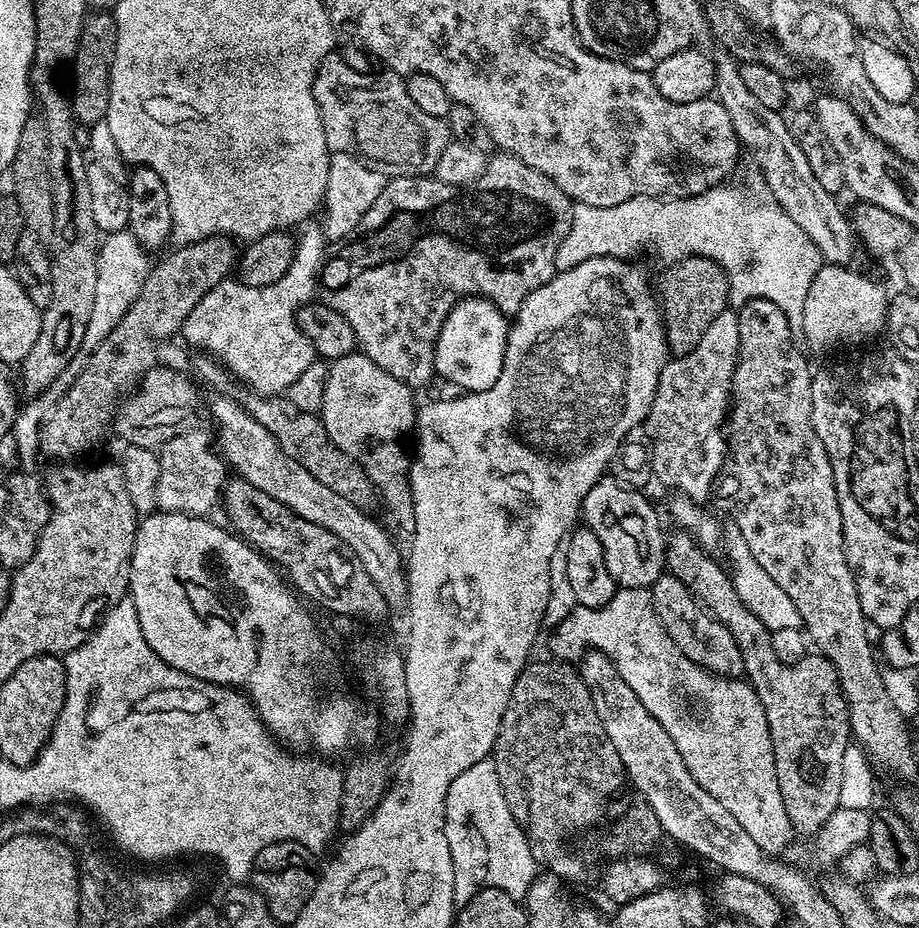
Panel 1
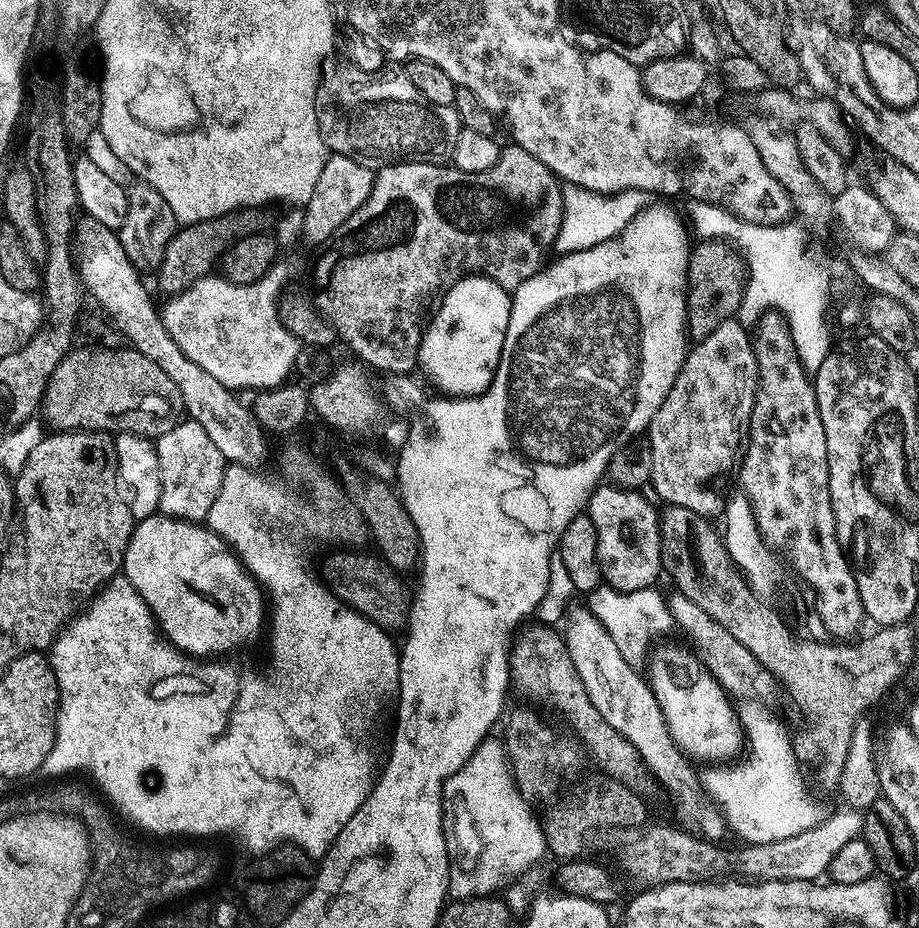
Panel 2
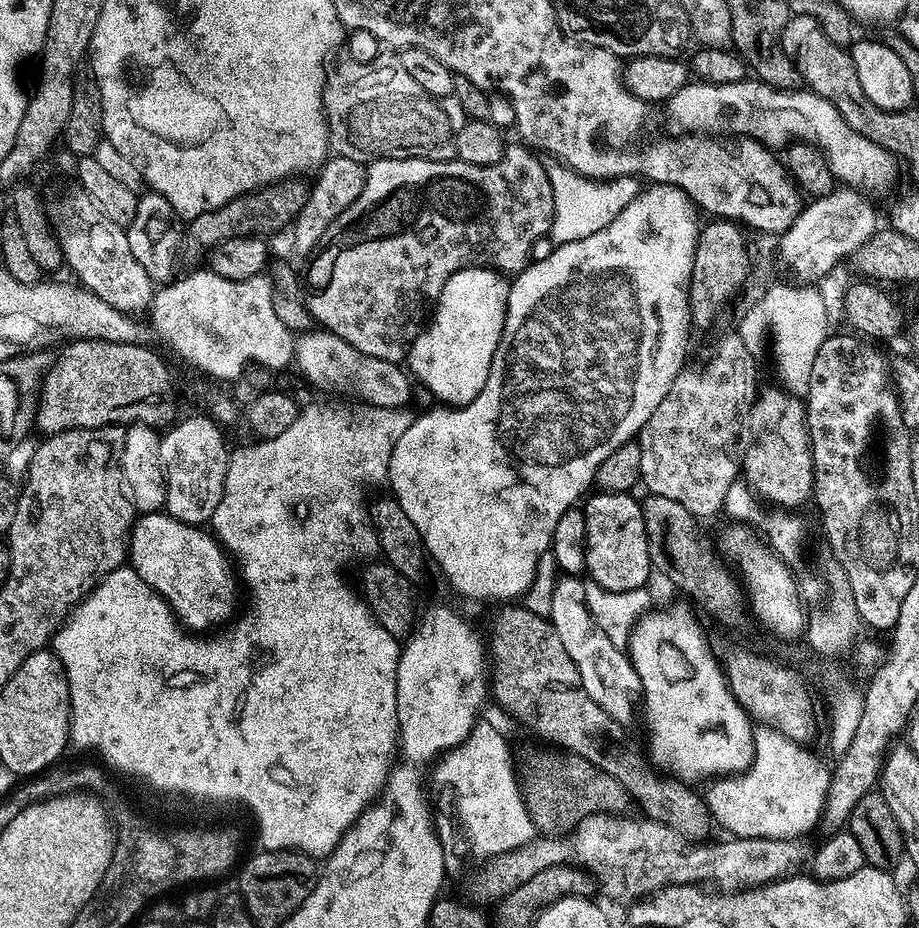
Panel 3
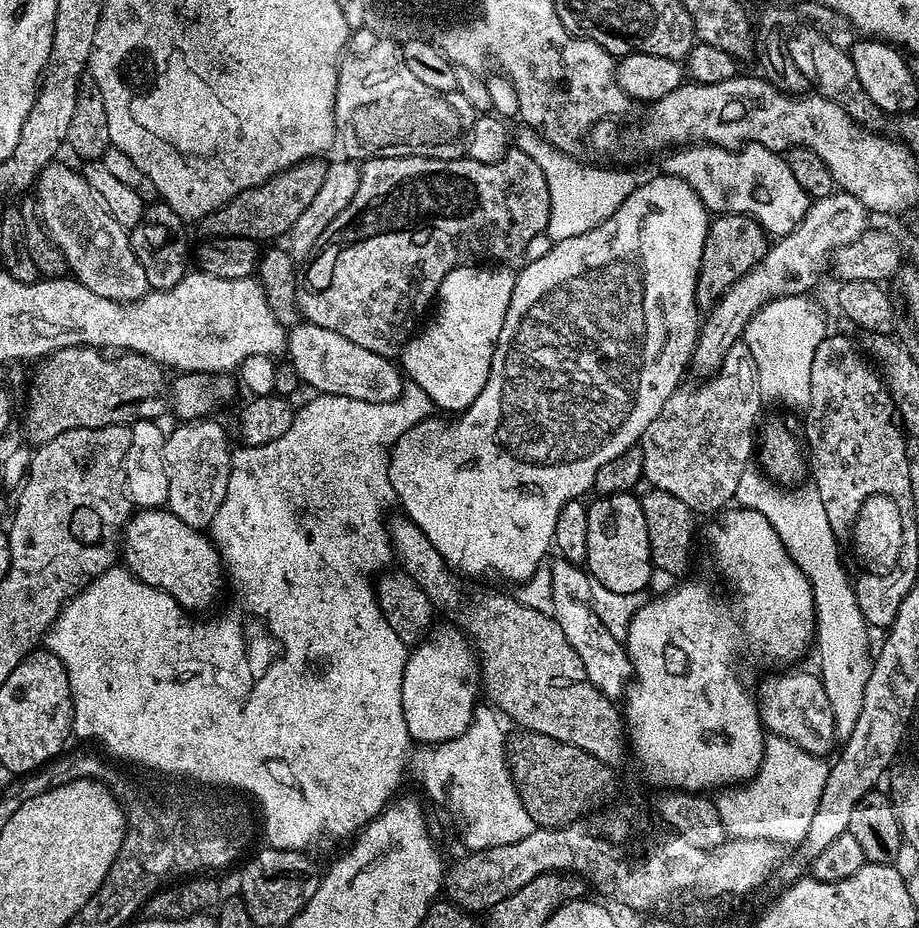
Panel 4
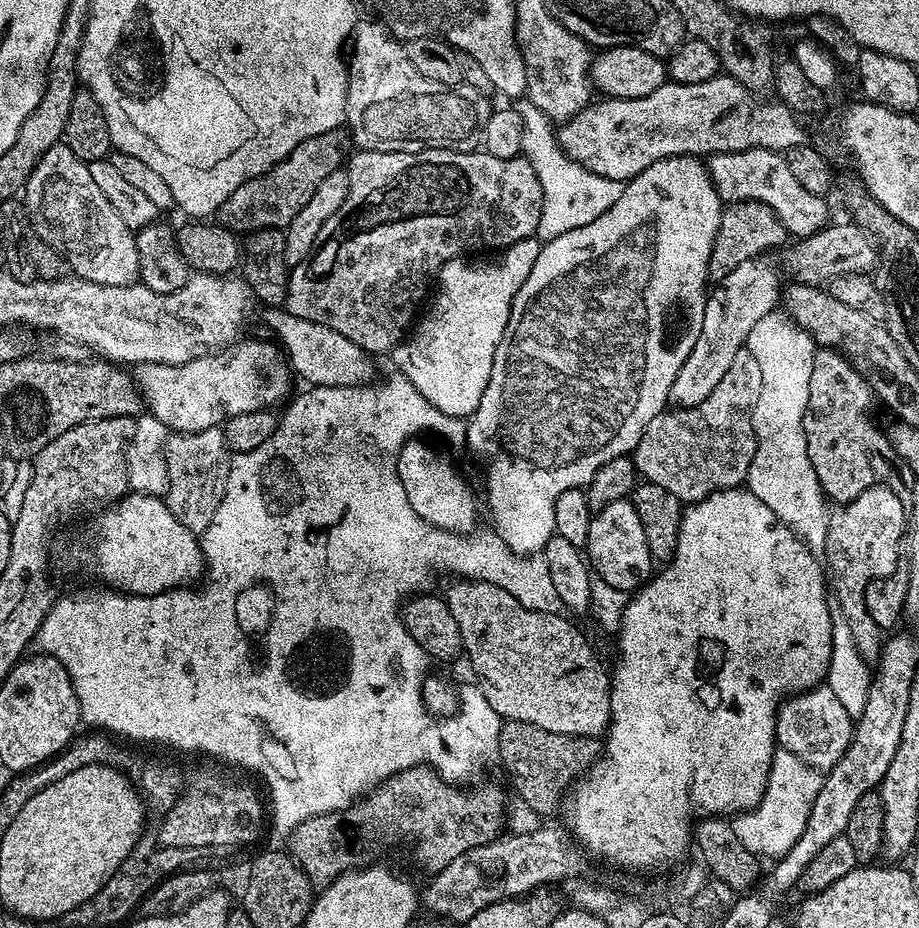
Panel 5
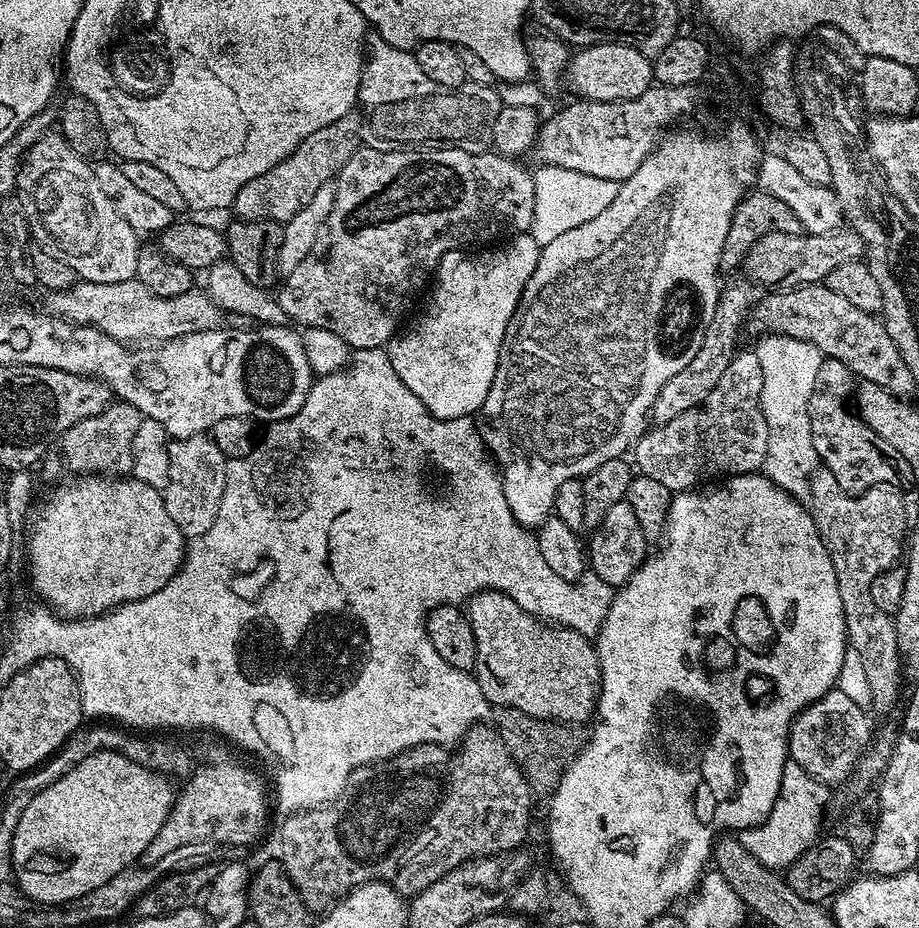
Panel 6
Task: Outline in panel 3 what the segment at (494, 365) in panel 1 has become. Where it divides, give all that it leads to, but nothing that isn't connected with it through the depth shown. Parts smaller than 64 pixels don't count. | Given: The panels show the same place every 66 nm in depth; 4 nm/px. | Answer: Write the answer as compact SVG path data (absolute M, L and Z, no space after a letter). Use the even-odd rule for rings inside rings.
M485 267L458 270L442 286L434 319L412 344L406 361L411 375L440 399L437 401L448 406L468 404L486 386L508 313L509 287L501 273Z

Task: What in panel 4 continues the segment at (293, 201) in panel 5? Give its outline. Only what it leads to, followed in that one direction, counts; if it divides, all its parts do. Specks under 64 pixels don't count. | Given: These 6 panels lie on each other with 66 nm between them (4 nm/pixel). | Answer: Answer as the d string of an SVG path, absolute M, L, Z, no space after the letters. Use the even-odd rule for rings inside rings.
M313 158L298 162L281 172L275 172L266 182L250 186L250 190L242 190L242 194L230 198L230 202L218 206L218 210L206 214L204 219L199 221L198 228L201 228L205 232L203 235L208 238L237 236L257 242L272 242L275 241L272 240L275 236L287 237L294 222L298 222L298 217L318 194L318 189L326 178L328 165L327 159Z

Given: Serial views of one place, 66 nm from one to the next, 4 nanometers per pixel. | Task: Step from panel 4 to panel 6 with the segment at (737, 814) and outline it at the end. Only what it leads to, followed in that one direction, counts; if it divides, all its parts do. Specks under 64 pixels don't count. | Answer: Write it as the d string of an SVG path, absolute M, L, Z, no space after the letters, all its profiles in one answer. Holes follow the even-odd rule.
M788 763L782 774L782 786L770 814L753 828L743 829L739 840L762 866L773 870L787 870L794 861L821 835L820 823L824 820L824 807L828 804L829 785L820 784L802 766Z

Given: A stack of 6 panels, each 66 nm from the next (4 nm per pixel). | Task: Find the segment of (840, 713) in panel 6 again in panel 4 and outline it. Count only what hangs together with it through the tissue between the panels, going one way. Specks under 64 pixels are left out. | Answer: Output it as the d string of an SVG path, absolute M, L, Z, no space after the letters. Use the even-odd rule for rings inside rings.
M815 671L766 677L760 684L758 707L760 722L771 735L789 740L791 744L806 750L811 756L827 757L827 752L832 747L837 747L834 710L826 696L826 690L823 689L823 682Z

